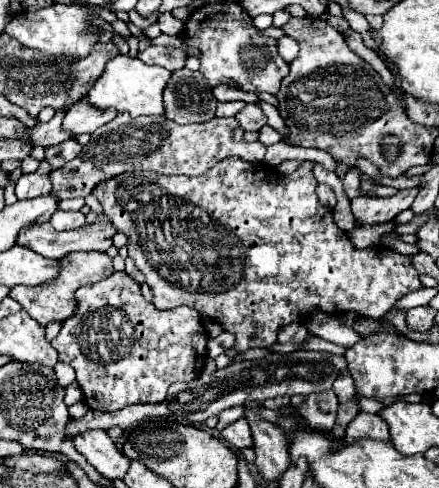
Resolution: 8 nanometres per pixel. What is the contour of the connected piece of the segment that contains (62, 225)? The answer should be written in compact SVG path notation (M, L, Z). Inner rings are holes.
M54 212L54 216L50 218L50 224L54 230L74 230L80 228L84 222L84 214L82 212Z

